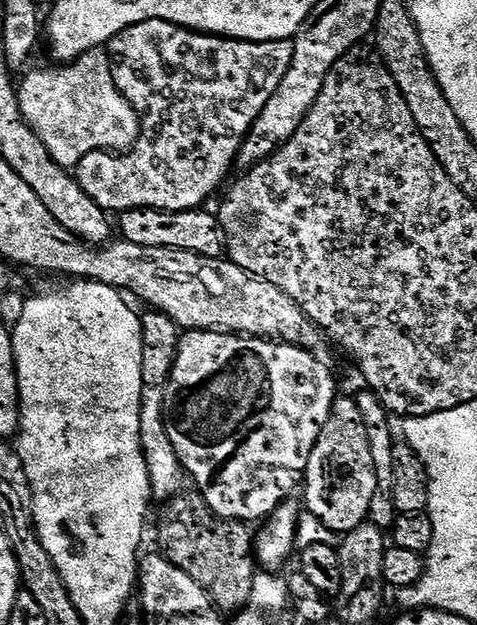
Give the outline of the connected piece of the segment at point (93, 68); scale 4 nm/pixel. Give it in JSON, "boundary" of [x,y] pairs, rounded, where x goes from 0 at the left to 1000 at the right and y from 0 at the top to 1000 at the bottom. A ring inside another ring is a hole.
{"boundary":[[[212,78],[184,82],[164,98],[124,104],[122,112],[71,112],[36,139],[48,192],[90,227],[105,253],[126,267],[155,269],[176,250],[208,243],[262,243],[289,222],[289,182],[249,147],[231,114],[229,91]]]}

